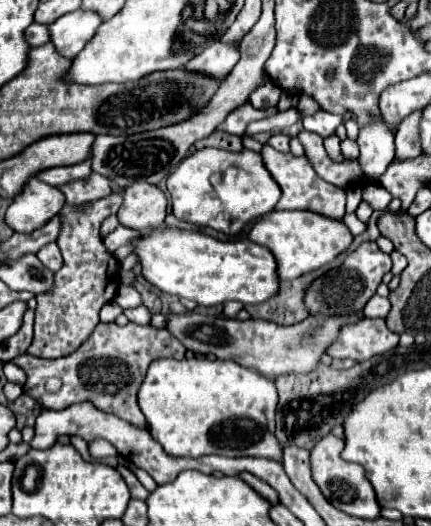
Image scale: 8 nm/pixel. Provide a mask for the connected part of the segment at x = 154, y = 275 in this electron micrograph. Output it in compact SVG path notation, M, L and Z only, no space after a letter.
M156 228L146 232L134 252L142 264L142 274L162 292L194 300L200 306L216 306L230 300L262 304L278 294L280 278L274 254L248 238L218 240L196 230Z

